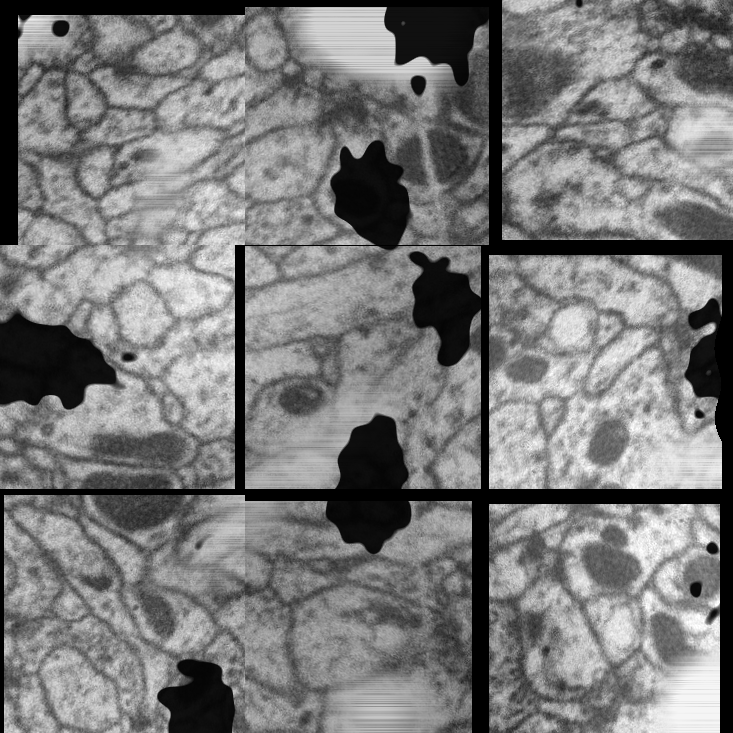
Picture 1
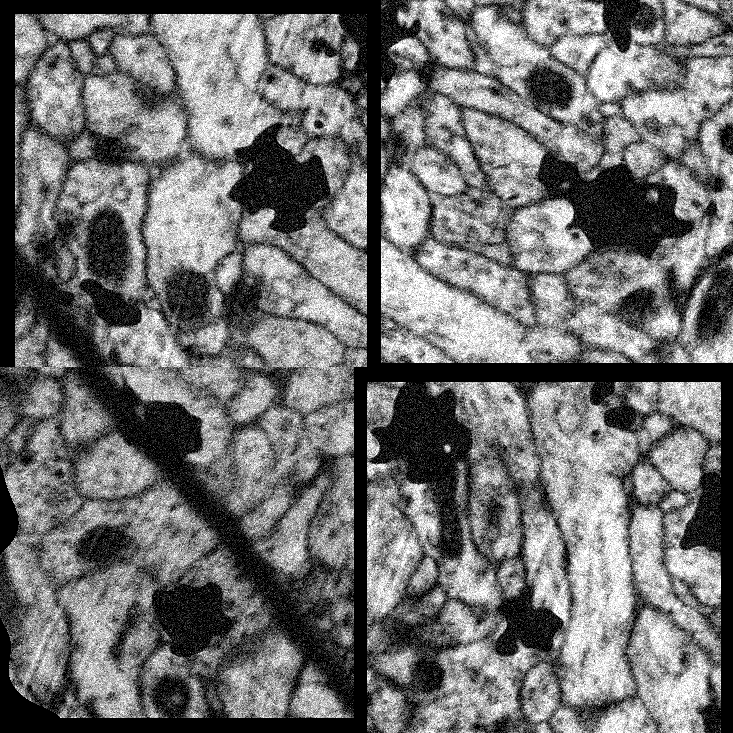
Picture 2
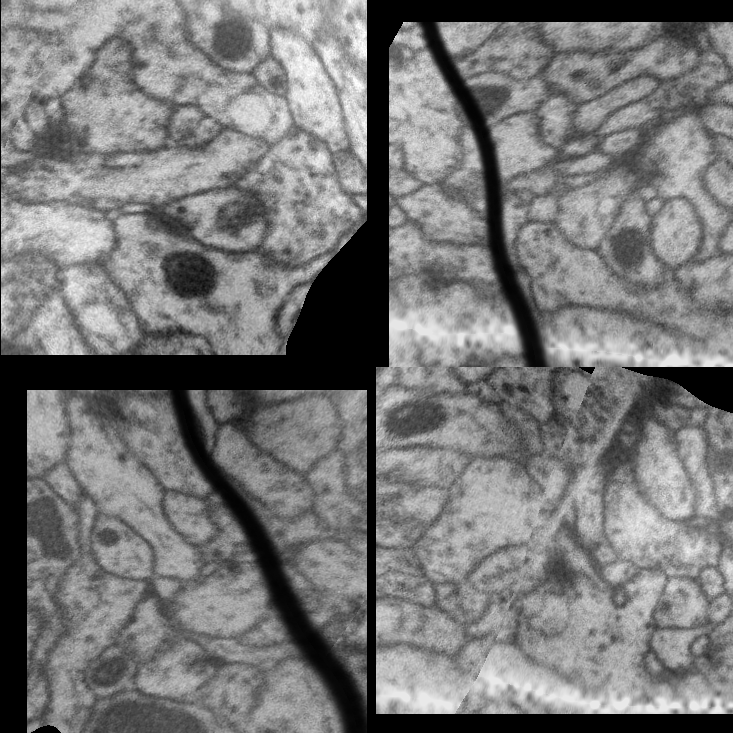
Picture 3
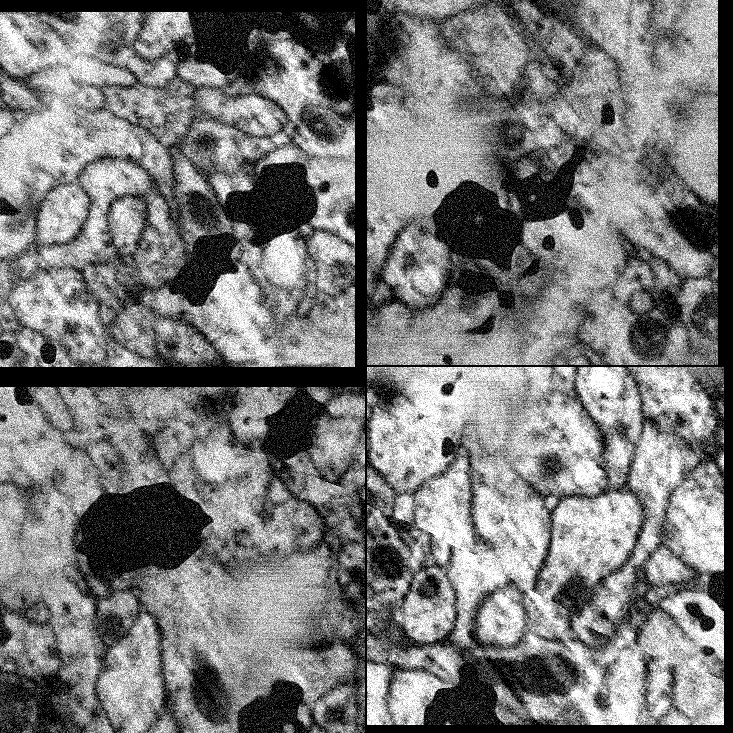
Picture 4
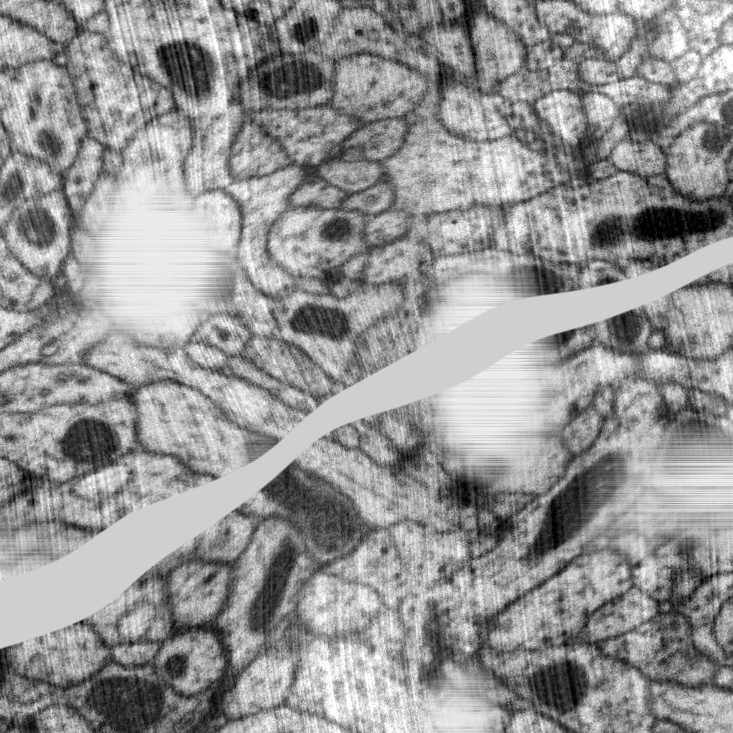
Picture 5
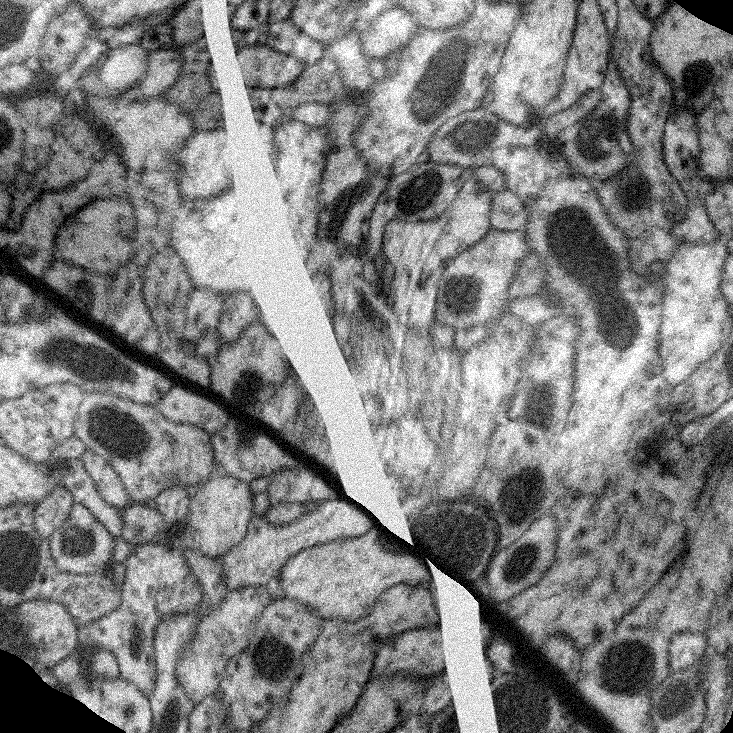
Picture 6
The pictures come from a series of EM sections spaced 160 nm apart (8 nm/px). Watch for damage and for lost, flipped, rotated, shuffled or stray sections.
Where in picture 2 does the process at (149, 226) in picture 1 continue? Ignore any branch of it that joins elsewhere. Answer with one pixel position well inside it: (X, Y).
(444, 125)

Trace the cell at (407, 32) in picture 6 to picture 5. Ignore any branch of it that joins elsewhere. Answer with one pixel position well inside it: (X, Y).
(646, 160)

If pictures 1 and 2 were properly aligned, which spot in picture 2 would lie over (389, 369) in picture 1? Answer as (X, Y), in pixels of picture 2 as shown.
(371, 390)

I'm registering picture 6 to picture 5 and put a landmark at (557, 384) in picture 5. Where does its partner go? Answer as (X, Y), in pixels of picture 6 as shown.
(455, 209)

